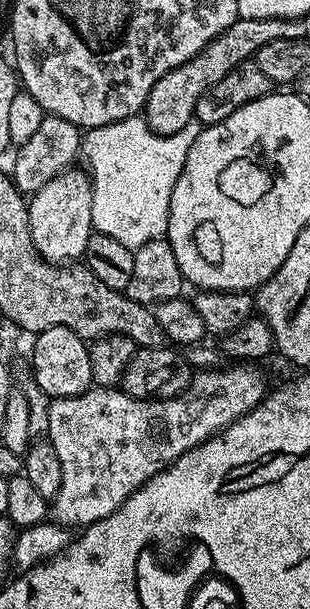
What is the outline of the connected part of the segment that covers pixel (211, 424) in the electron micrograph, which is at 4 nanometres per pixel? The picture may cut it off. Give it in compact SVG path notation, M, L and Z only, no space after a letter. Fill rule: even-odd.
M236 362L228 366L232 368L224 367L225 366L217 366L207 370L197 371L190 380L188 388L185 389L183 393L168 399L139 400L138 398L130 398L124 391L117 390L116 388L98 388L95 386L77 396L61 396L53 399L48 406L50 426L48 427L46 439L54 446L54 451L58 454L58 462L62 462L62 486L58 490L56 497L50 501L51 519L57 524L63 524L69 529L76 530L81 526L93 524L102 518L106 518L110 514L114 514L114 510L118 510L118 506L122 506L122 502L126 502L126 498L130 498L130 494L134 494L134 490L141 488L147 480L154 478L154 476L162 470L166 470L178 458L182 458L182 454L186 454L192 448L196 448L200 444L205 444L210 437L217 436L223 428L229 428L238 418L250 414L250 410L254 410L264 401L266 387L264 388L263 374L256 369L259 367L253 366L248 362Z

